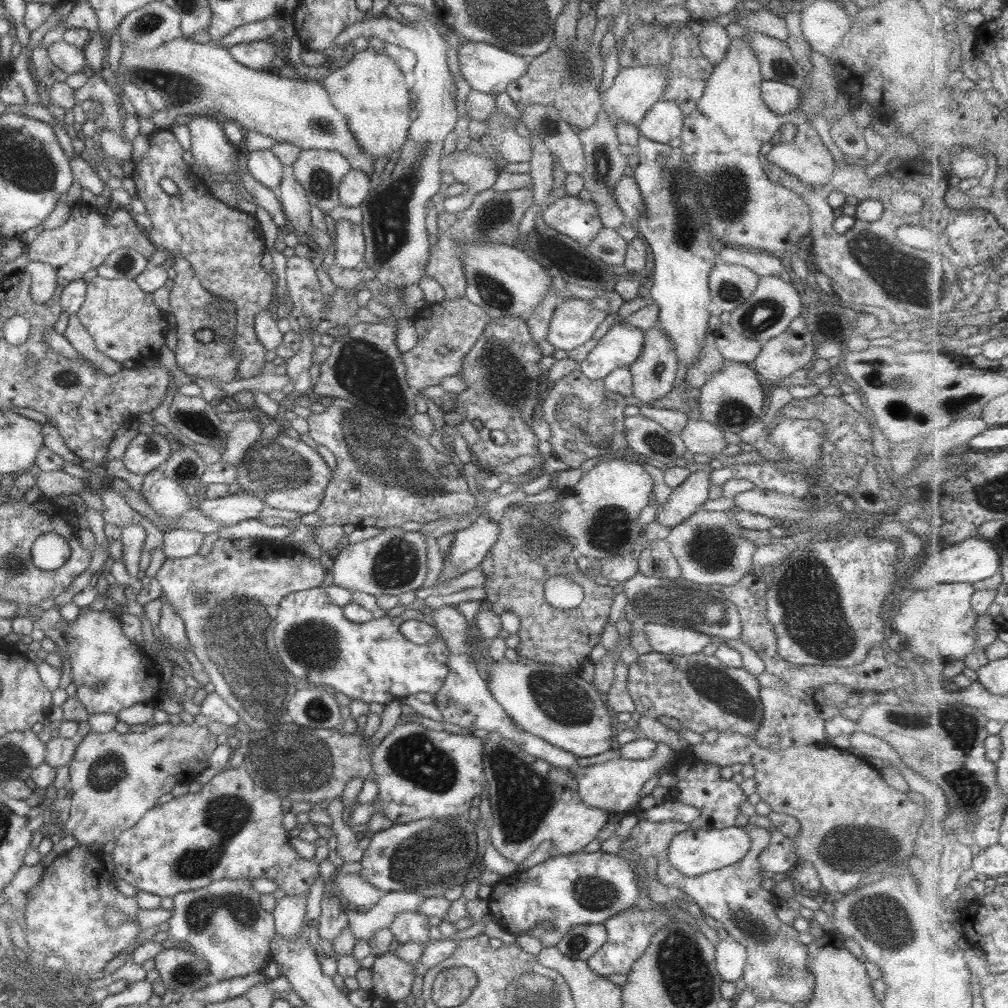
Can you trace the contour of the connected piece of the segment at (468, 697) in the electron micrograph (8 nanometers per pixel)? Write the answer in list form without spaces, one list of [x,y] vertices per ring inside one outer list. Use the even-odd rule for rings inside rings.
[[[449,652],[446,662],[448,671],[443,679],[439,690],[433,694],[432,703],[441,713],[443,722],[448,725],[454,724],[464,728],[469,733],[475,730],[484,730],[485,732],[497,732],[511,744],[515,744],[517,750],[525,752],[529,756],[543,760],[547,764],[557,769],[572,770],[577,767],[577,757],[573,754],[564,752],[535,736],[523,733],[512,720],[505,714],[500,704],[495,702],[491,696],[485,679],[480,675],[473,657],[466,654],[457,654]]]

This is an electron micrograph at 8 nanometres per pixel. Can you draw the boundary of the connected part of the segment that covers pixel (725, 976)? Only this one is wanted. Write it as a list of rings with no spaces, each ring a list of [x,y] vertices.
[[[731,937],[714,943],[714,967],[723,982],[735,982],[742,976],[746,950]]]

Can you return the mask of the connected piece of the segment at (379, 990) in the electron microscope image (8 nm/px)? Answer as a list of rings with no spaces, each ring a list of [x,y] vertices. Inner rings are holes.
[[[392,948],[375,956],[370,967],[372,984],[369,994],[377,1000],[399,1002],[409,993],[414,970],[419,970],[418,960],[411,965],[393,954]],[[415,966],[415,968],[413,968]]]

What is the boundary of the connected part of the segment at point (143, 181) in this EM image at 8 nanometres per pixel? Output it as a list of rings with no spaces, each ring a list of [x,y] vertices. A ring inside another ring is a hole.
[[[156,129],[149,135],[148,140],[149,149],[147,149],[143,157],[133,162],[134,167],[129,176],[135,185],[137,198],[145,206],[146,211],[144,214],[152,224],[147,237],[155,248],[163,249],[163,251],[166,250],[173,255],[176,254],[183,258],[193,270],[193,275],[201,287],[209,295],[215,296],[216,301],[233,308],[235,314],[235,334],[231,338],[231,344],[233,349],[239,350],[239,356],[237,356],[239,360],[237,360],[235,367],[236,375],[233,379],[251,378],[261,373],[260,370],[262,370],[261,366],[264,365],[266,352],[266,349],[255,340],[253,317],[263,310],[267,311],[269,308],[273,308],[274,304],[274,278],[267,274],[259,265],[262,254],[265,251],[259,223],[253,215],[233,210],[212,197],[206,181],[203,180],[204,177],[181,159],[183,150],[171,131]],[[161,178],[172,180],[173,184],[179,189],[180,197],[175,198],[162,191],[159,187],[159,180]]]

